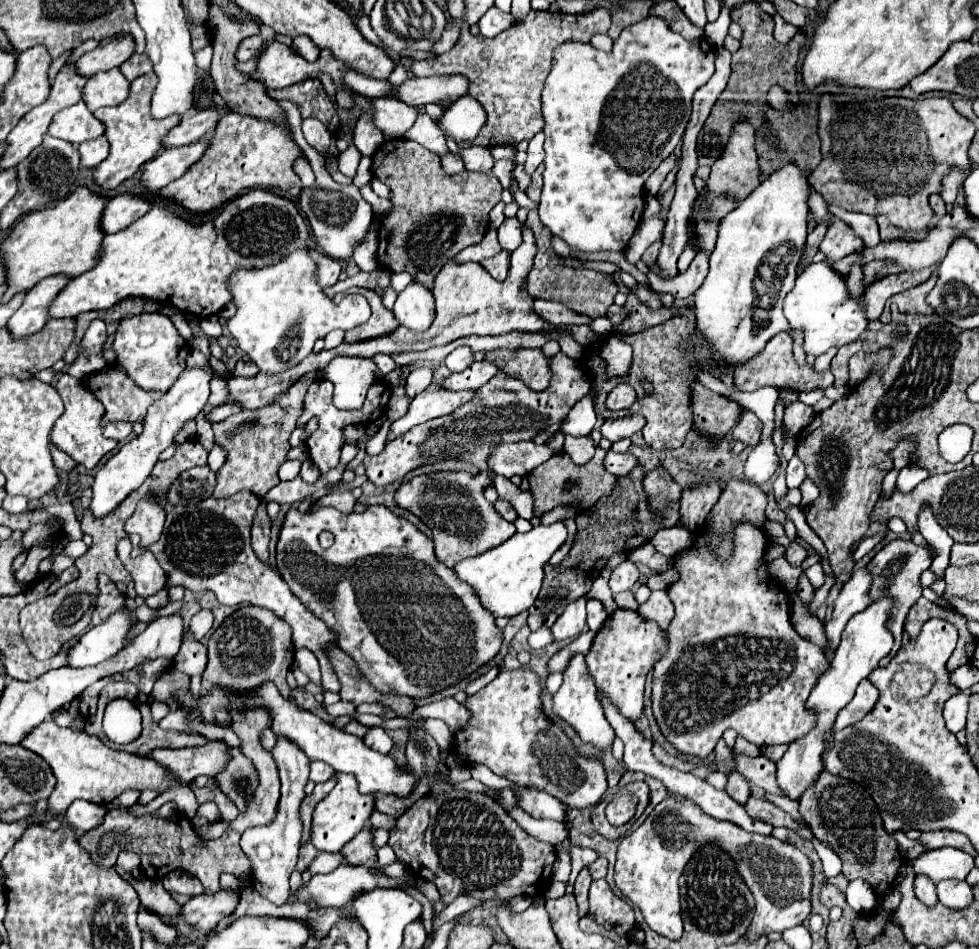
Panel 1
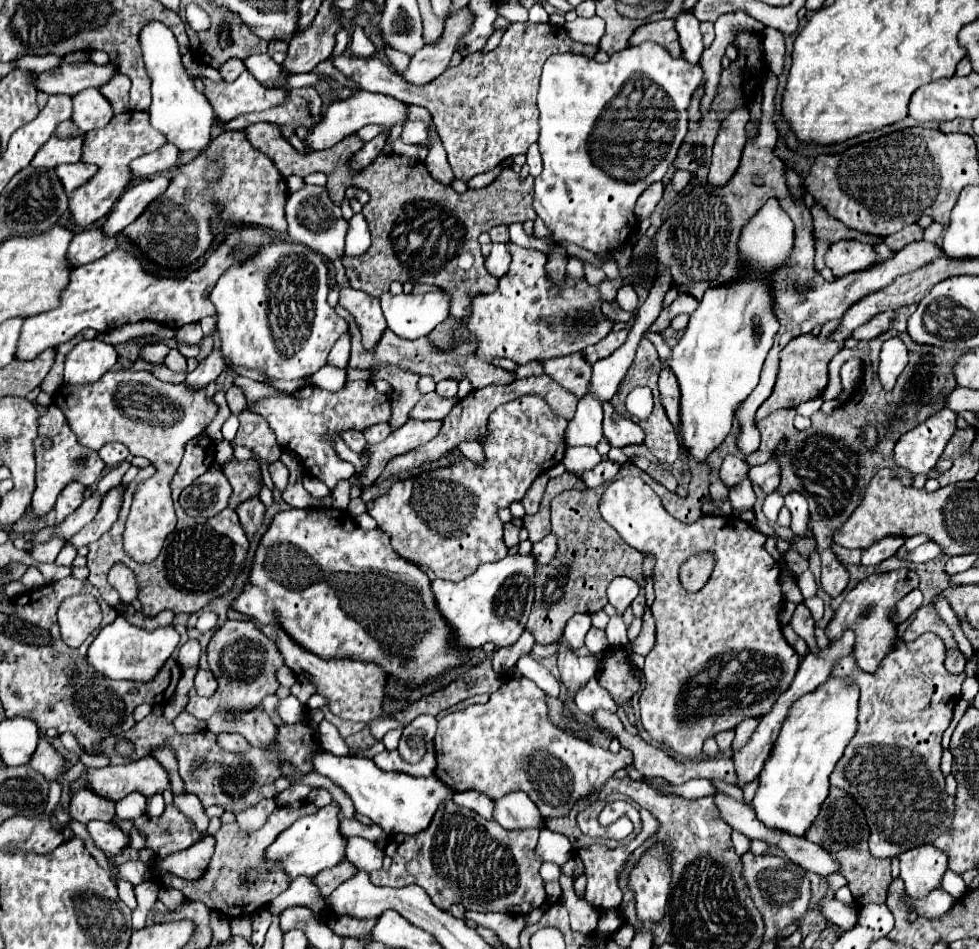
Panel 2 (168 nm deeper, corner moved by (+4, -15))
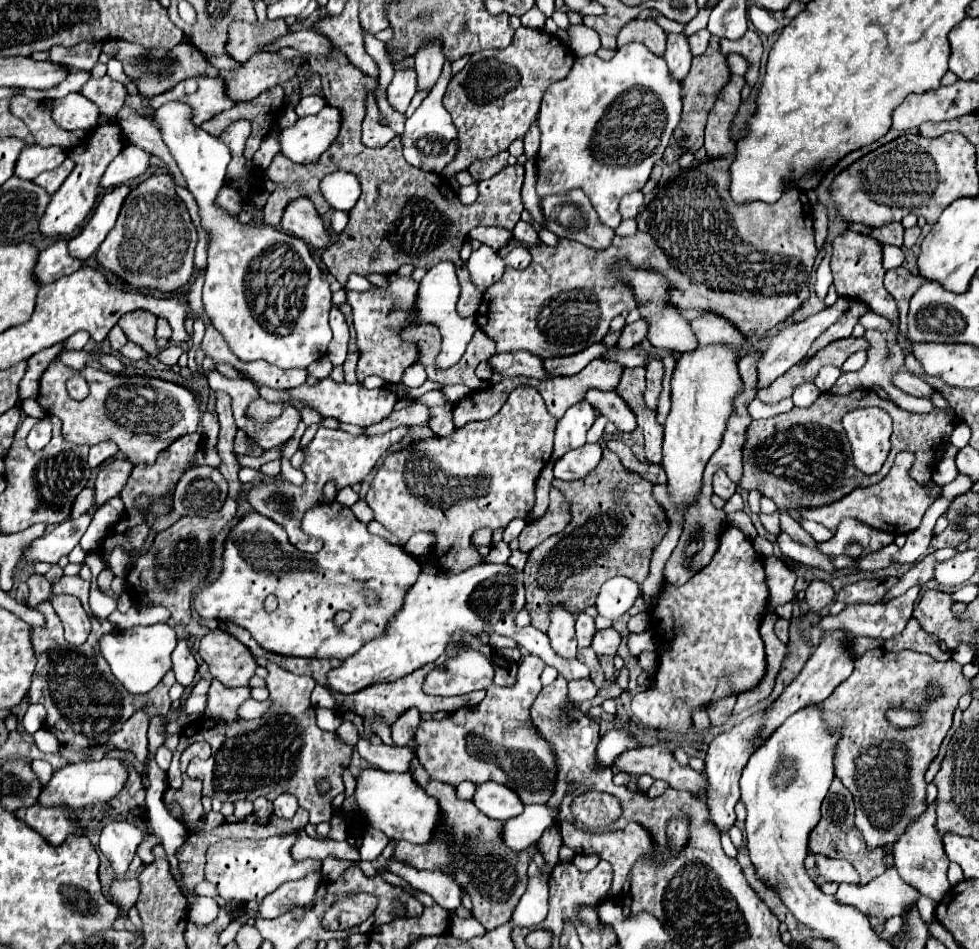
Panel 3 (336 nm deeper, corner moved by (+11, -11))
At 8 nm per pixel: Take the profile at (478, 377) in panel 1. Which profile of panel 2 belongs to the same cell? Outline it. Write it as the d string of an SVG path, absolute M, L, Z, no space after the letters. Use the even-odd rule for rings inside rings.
M432 391L432 393L422 395L418 405L412 409L410 417L422 419L422 421L424 419L444 419L450 413L450 409L454 407L454 403L458 403L458 401L460 401L458 395L454 399L442 399L442 397L438 397L436 391Z

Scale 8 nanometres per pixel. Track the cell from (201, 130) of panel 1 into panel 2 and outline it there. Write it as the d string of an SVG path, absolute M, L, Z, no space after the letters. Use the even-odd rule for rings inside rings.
M166 143L160 149L156 149L154 153L148 153L148 155L142 155L142 157L134 159L130 163L132 177L140 179L140 177L148 177L148 175L156 175L156 173L168 171L170 167L176 165L178 155L180 155L180 151L172 143Z

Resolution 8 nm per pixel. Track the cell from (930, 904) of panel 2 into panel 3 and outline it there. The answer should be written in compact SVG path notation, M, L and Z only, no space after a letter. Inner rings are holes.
M891 867L863 887L841 883L835 891L835 899L839 899L843 905L857 907L867 917L889 919L903 915L909 905L919 899L919 891L903 883L895 867Z

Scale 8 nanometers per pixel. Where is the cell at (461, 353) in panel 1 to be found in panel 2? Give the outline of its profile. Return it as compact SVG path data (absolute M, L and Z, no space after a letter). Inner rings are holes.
M444 379L444 381L438 381L436 393L438 393L440 397L454 397L454 395L458 393L458 381L456 381L456 379Z

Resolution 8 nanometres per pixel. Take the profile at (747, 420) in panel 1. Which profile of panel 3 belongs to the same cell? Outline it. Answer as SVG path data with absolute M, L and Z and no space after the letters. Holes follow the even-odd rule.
M717 471L715 477L713 477L713 493L719 495L721 499L729 499L733 493L735 493L737 485L731 483L731 479L727 479L727 473L725 471Z

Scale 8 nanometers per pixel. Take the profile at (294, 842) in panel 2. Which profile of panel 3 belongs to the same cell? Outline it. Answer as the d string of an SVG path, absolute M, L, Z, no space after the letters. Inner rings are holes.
M293 833L283 837L269 837L265 841L219 841L207 849L205 881L213 883L219 897L225 901L261 901L283 883L301 879L307 873L321 869L321 861L307 859L297 863L291 859L291 847L295 843L295 837L297 835Z

